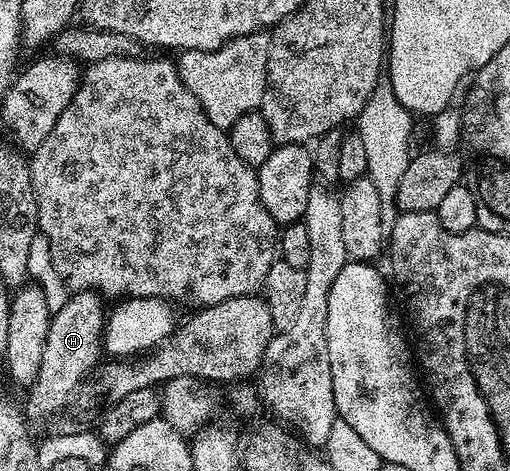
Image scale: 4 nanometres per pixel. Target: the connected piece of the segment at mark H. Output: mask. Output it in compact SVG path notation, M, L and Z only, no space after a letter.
M92 291L74 292L60 311L50 316L39 375L28 386L29 398L23 401L23 412L30 422L56 418L73 401L85 378L97 368L103 357L106 316L106 302L100 293Z

